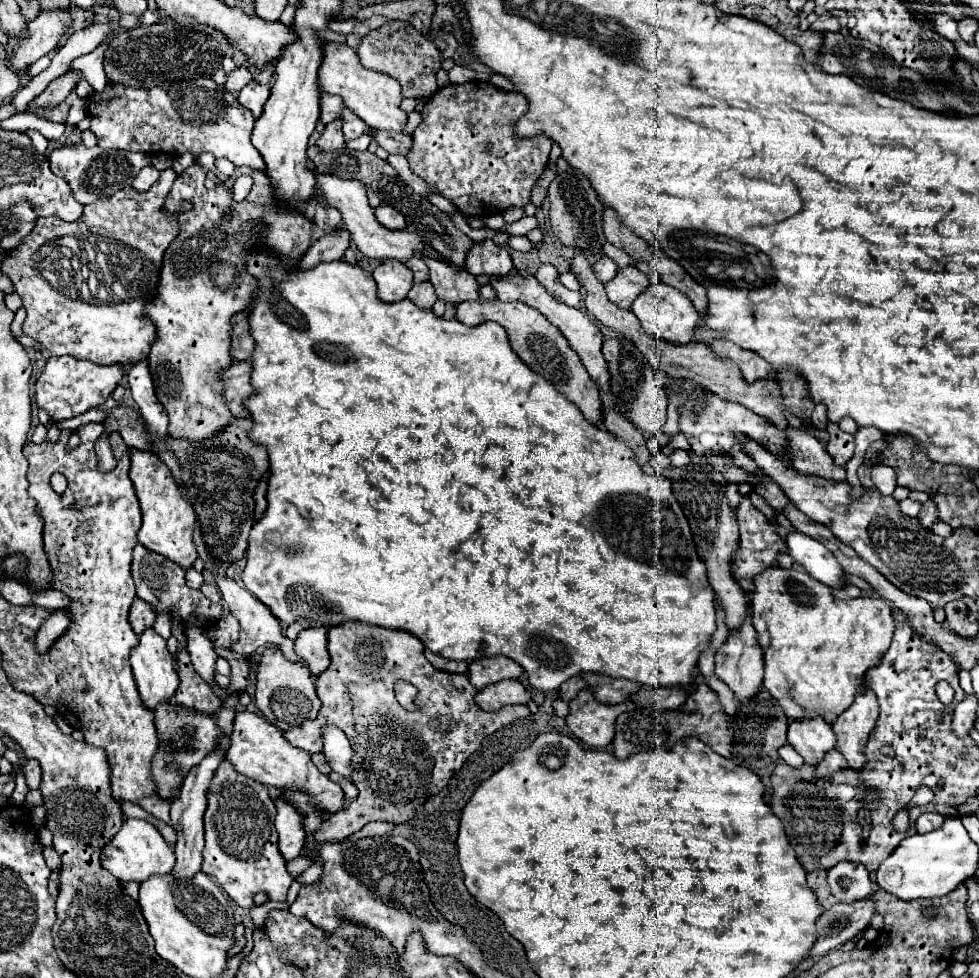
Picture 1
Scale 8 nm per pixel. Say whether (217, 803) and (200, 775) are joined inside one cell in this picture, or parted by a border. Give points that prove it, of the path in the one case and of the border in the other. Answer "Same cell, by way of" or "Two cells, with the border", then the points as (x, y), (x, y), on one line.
Two cells, with the border (201, 871), (202, 852), (204, 851), (205, 844), (203, 817), (207, 810), (208, 790), (218, 766), (226, 758)

